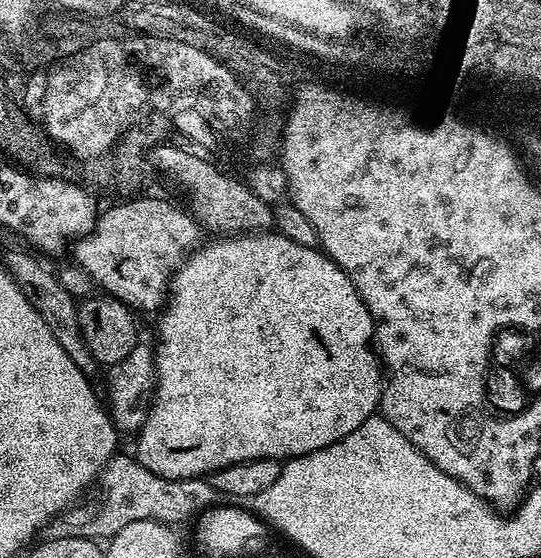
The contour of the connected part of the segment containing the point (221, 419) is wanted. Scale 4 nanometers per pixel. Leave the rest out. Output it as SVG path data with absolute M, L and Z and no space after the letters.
M265 230L263 232L250 232L247 234L224 234L219 238L212 238L212 241L201 243L189 255L188 259L176 269L172 276L172 282L168 290L168 299L166 307L159 313L160 316L160 337L154 340L154 355L156 358L156 394L152 409L148 411L148 417L136 440L136 451L134 456L140 461L146 470L152 471L162 478L168 479L194 479L196 477L207 477L213 472L222 470L226 466L234 466L238 462L246 462L247 460L261 460L262 458L270 458L271 460L279 460L287 462L293 456L305 456L314 450L322 450L326 446L330 446L334 442L338 442L342 438L346 438L346 434L350 434L354 430L358 430L358 426L362 426L362 422L366 422L366 418L370 418L377 411L382 395L382 364L378 359L377 353L374 351L374 321L368 308L362 302L362 298L358 294L358 290L352 285L352 280L342 269L334 263L319 247L311 248L308 244L299 244L296 240L291 240L288 236L283 236L277 230Z

